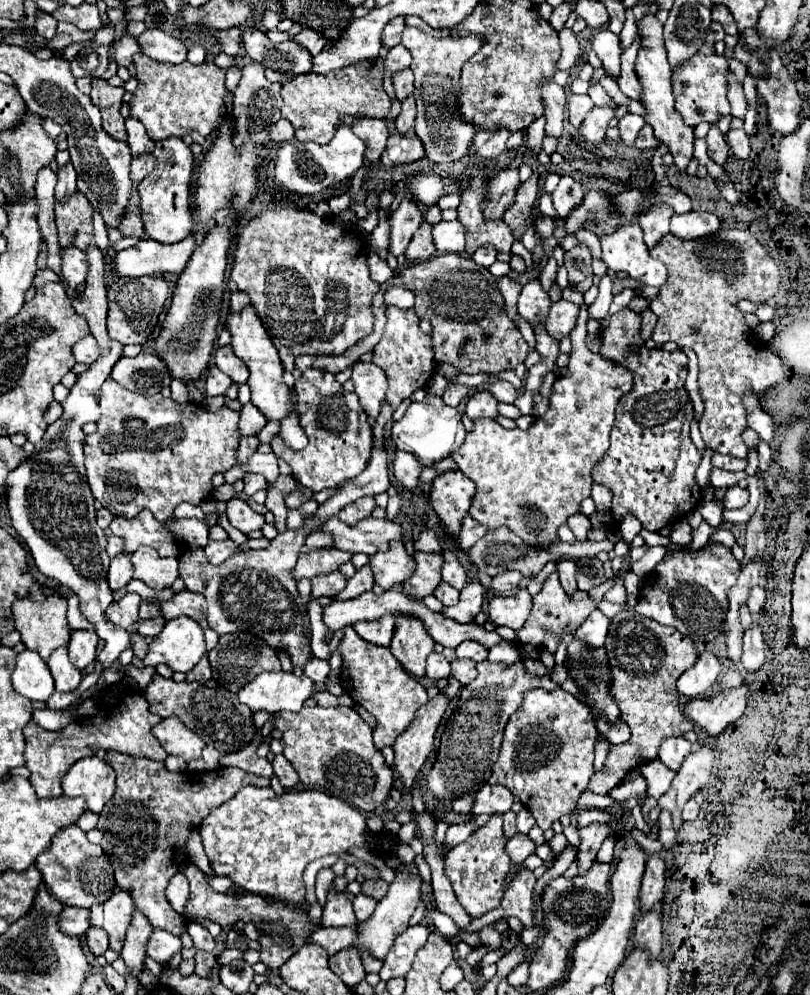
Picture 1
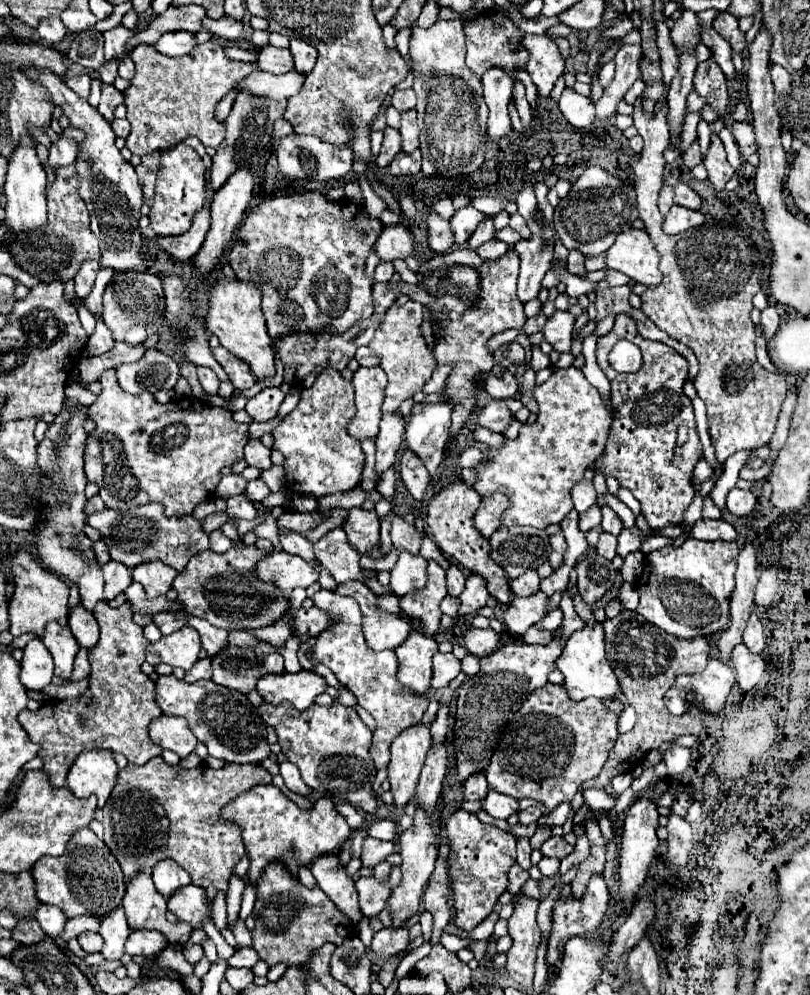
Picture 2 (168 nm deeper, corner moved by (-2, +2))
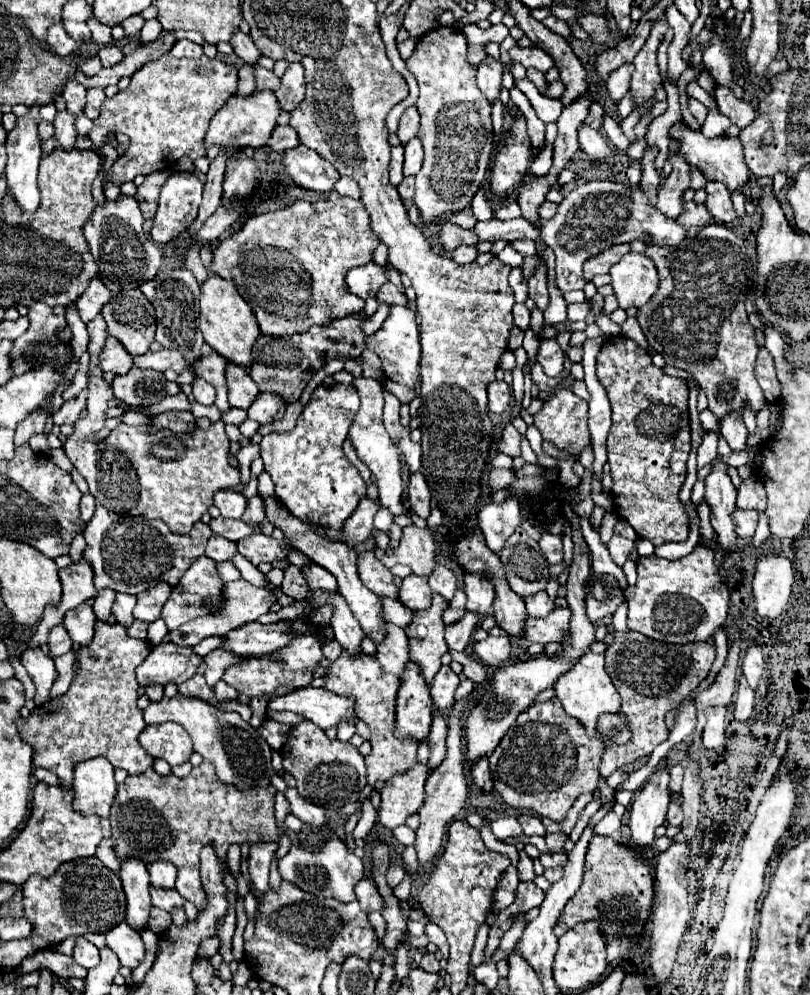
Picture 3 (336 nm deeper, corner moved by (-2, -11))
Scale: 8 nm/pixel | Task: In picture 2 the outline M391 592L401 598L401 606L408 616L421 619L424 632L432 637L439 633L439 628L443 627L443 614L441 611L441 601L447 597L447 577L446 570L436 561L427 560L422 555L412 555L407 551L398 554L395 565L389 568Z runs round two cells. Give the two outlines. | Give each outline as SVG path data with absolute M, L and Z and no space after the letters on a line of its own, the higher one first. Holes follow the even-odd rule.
M407 551L398 554L395 565L389 568L391 592L400 598L416 589L423 589L427 580L427 559Z
M427 560L426 585L401 597L401 606L406 615L421 619L425 634L432 637L443 627L440 604L444 597L447 597L446 570L436 561Z

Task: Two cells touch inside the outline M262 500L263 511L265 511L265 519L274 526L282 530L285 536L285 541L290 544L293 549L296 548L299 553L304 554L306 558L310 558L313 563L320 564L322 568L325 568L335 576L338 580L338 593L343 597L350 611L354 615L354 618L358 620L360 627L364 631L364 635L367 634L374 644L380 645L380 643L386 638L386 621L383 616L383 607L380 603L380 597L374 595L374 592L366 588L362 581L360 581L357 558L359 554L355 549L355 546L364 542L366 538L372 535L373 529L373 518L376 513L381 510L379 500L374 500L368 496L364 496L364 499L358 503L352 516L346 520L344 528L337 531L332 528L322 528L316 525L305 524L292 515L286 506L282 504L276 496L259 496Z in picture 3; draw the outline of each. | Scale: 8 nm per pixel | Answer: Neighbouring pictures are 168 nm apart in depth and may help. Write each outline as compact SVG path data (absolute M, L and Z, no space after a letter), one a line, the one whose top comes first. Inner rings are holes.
M259 496L262 500L263 511L265 511L265 519L274 526L282 530L285 536L285 541L290 544L293 549L296 548L299 553L304 554L306 558L310 558L313 563L320 564L322 568L325 568L335 576L338 580L338 593L343 597L350 611L354 615L354 618L358 620L360 627L364 631L364 635L367 634L374 644L380 645L380 643L386 638L386 621L383 616L383 607L380 603L380 597L374 595L374 592L366 588L362 581L360 581L357 558L359 554L355 547L348 546L344 542L339 542L337 540L331 540L328 536L319 533L317 529L311 524L305 524L297 518L297 516L292 515L286 506L282 504L276 496Z
M364 496L352 516L346 520L344 528L334 531L332 528L322 528L316 525L313 527L331 540L344 542L348 546L355 547L372 535L373 529L375 529L373 518L379 510L381 510L379 500Z

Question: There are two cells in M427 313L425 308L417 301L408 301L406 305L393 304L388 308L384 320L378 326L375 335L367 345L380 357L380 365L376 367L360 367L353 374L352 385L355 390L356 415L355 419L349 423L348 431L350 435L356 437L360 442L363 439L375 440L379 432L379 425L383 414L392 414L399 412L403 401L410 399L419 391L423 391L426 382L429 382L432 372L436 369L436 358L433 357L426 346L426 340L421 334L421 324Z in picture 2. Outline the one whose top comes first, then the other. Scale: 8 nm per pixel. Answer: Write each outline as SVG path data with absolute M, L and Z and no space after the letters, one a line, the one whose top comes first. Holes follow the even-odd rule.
M408 301L406 305L391 305L367 345L380 357L379 366L387 376L385 399L381 407L382 414L399 412L398 408L403 401L410 399L419 391L423 391L426 382L429 382L432 372L436 369L436 358L429 351L426 340L421 334L420 327L426 315L425 308L422 308L417 301Z
M362 366L353 374L357 410L355 419L349 423L348 431L360 442L363 439L375 440L378 435L386 384L387 376L380 366Z

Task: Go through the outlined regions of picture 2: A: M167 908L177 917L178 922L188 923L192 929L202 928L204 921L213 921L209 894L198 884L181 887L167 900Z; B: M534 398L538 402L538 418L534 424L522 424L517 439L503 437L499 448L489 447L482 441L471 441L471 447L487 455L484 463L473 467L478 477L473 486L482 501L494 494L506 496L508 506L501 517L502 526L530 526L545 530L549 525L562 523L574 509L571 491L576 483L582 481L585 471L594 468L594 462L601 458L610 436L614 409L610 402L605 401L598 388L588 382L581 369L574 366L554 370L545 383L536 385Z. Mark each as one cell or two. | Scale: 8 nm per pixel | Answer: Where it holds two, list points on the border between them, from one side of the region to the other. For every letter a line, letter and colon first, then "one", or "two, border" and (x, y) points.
A: one
B: one

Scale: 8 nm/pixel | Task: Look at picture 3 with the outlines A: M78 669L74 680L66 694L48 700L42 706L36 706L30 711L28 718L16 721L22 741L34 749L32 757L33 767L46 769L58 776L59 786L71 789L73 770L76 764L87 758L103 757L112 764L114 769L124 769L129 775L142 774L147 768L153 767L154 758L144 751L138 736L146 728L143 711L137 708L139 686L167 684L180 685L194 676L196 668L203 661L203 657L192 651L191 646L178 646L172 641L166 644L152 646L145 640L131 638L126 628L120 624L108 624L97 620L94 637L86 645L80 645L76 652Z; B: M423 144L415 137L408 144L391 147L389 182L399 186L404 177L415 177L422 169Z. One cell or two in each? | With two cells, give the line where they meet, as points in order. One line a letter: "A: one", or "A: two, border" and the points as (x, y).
A: two, border (153, 646), (147, 656), (135, 668), (135, 680), (139, 685)
B: two, border (404, 145), (402, 163), (402, 174), (404, 176)

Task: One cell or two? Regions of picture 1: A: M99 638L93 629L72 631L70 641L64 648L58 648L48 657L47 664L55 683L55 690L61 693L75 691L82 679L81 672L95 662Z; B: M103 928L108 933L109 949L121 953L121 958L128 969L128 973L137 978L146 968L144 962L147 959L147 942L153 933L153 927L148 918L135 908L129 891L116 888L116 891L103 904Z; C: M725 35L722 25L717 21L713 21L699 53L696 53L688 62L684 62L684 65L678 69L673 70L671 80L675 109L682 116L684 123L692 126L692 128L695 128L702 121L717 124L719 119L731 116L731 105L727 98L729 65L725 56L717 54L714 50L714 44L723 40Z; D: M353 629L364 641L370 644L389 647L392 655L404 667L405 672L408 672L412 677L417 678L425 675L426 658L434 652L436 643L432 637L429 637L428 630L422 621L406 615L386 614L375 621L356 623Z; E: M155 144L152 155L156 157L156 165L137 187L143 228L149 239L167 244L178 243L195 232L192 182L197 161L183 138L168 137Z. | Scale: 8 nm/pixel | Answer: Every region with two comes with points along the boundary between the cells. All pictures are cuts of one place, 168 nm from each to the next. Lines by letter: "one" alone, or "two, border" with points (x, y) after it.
A: two, border (67, 646), (69, 660), (81, 671)
B: two, border (135, 908), (132, 911), (131, 920), (123, 938), (121, 952)
C: one
D: two, border (395, 616), (394, 629), (389, 646)
E: one

